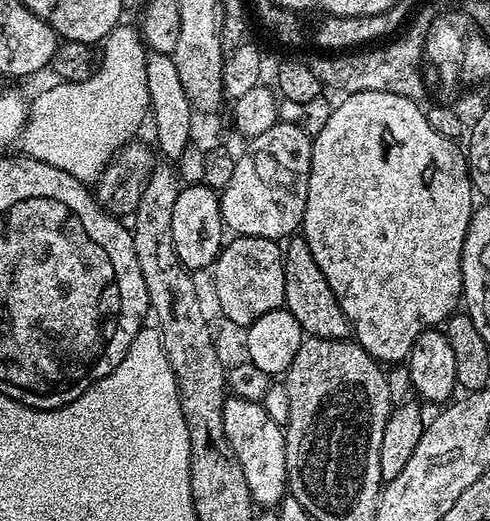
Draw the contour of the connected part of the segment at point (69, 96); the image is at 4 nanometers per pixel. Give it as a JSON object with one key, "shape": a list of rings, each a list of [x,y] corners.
{"shape":[[[117,24],[102,43],[102,57],[96,74],[85,82],[60,82],[49,90],[44,90],[36,99],[31,99],[28,120],[22,131],[23,153],[30,158],[62,168],[85,184],[92,184],[105,173],[106,167],[113,161],[114,155],[129,141],[136,125],[150,110],[147,80],[144,72],[145,59],[141,39],[135,29],[125,24]]]}

